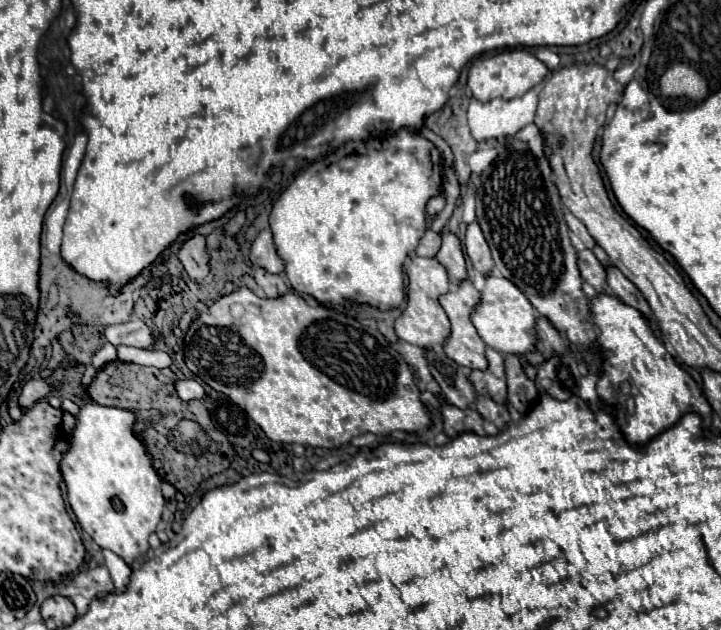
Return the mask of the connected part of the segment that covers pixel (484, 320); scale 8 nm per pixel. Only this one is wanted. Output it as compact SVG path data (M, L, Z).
M490 275L486 277L486 287L482 291L482 303L472 313L472 323L484 343L504 355L526 355L536 351L536 321L538 311L528 303L524 293L508 279Z

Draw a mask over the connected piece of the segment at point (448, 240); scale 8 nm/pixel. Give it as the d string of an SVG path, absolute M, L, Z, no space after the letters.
M442 233L442 247L440 247L436 259L446 267L448 279L450 279L452 285L462 283L464 279L468 279L462 245L460 245L460 241L458 241L456 235L452 235L452 233Z

